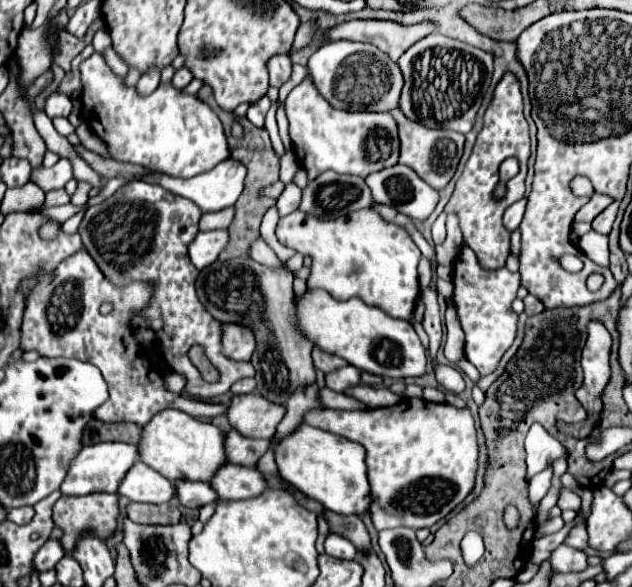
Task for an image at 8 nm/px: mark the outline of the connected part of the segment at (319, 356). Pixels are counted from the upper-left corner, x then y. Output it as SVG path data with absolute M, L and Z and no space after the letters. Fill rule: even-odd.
M318 348L312 350L312 360L314 360L314 366L316 366L318 370L322 370L324 374L330 374L330 372L334 372L334 370L338 370L338 368L342 368L342 366L348 364L346 360L338 358L338 356L334 356L334 354L320 352Z

